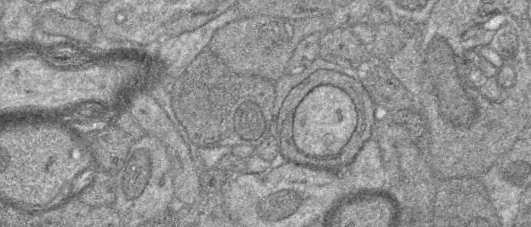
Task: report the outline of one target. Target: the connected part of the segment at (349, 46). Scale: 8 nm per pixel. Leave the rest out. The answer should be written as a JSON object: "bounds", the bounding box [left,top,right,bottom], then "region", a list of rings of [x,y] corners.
{"bounds":[319,28,369,66],"region":[[[336,28],[322,34],[319,57],[336,63],[347,60],[359,66],[369,59],[369,46],[362,43],[351,28]]]}

